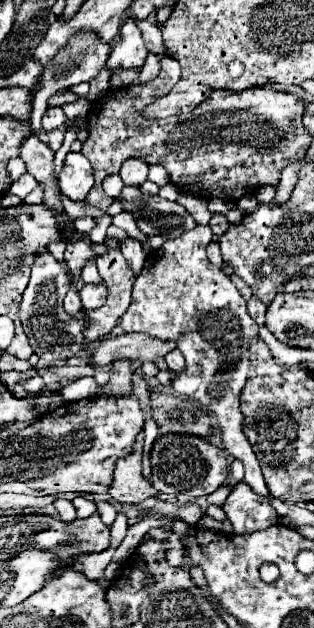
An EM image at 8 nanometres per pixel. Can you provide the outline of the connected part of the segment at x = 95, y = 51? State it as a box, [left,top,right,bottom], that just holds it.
[31,32,111,132]

